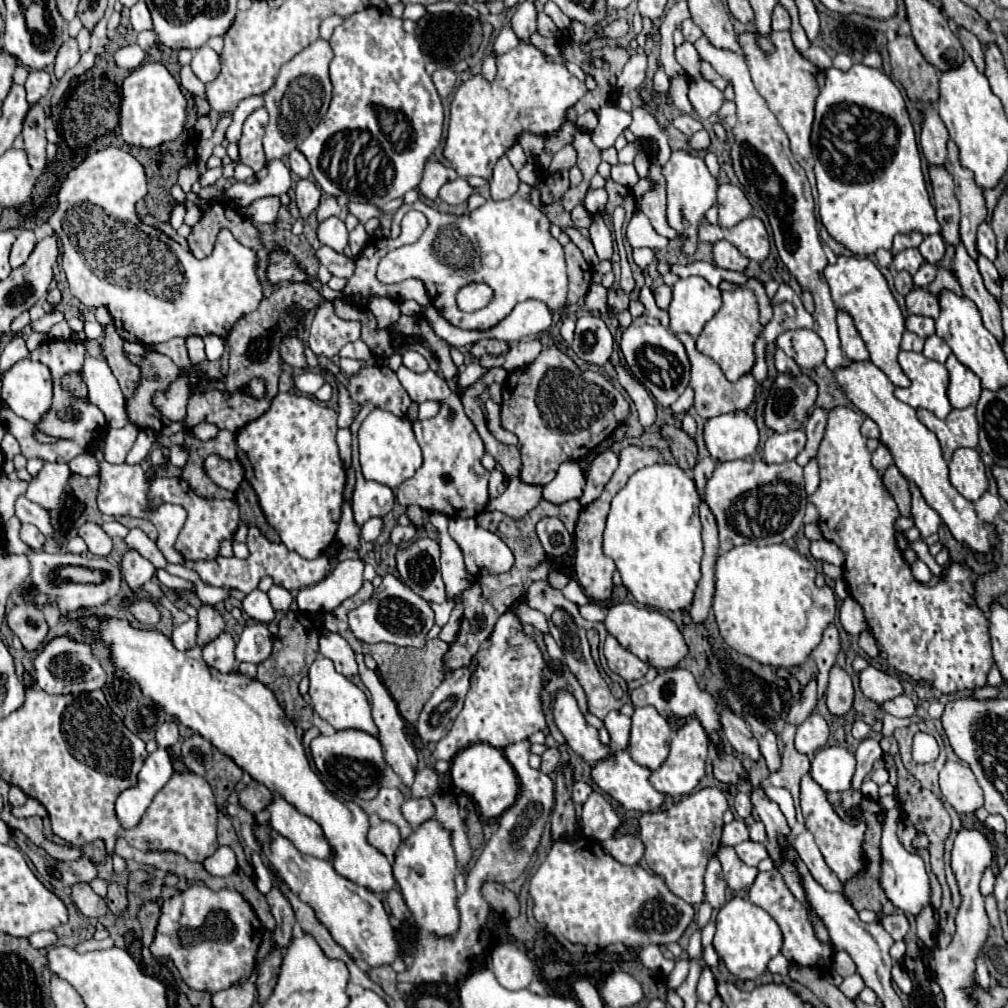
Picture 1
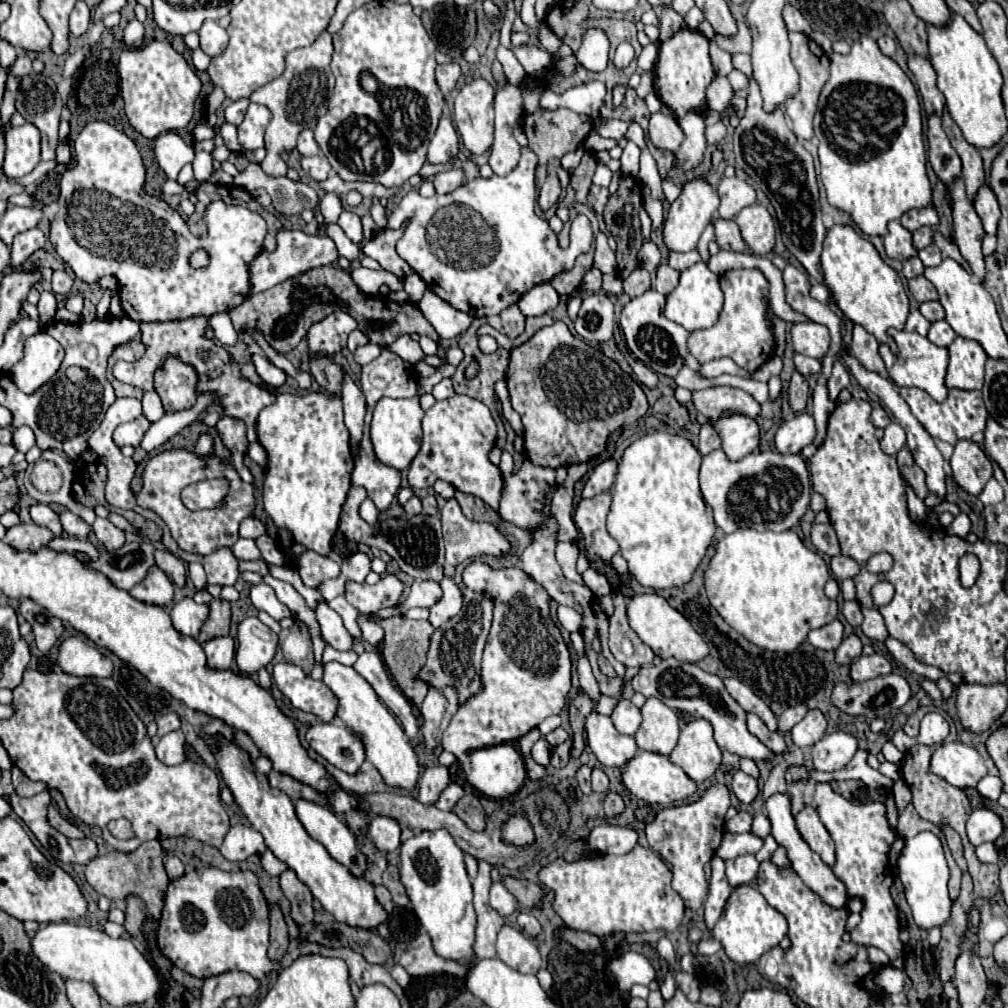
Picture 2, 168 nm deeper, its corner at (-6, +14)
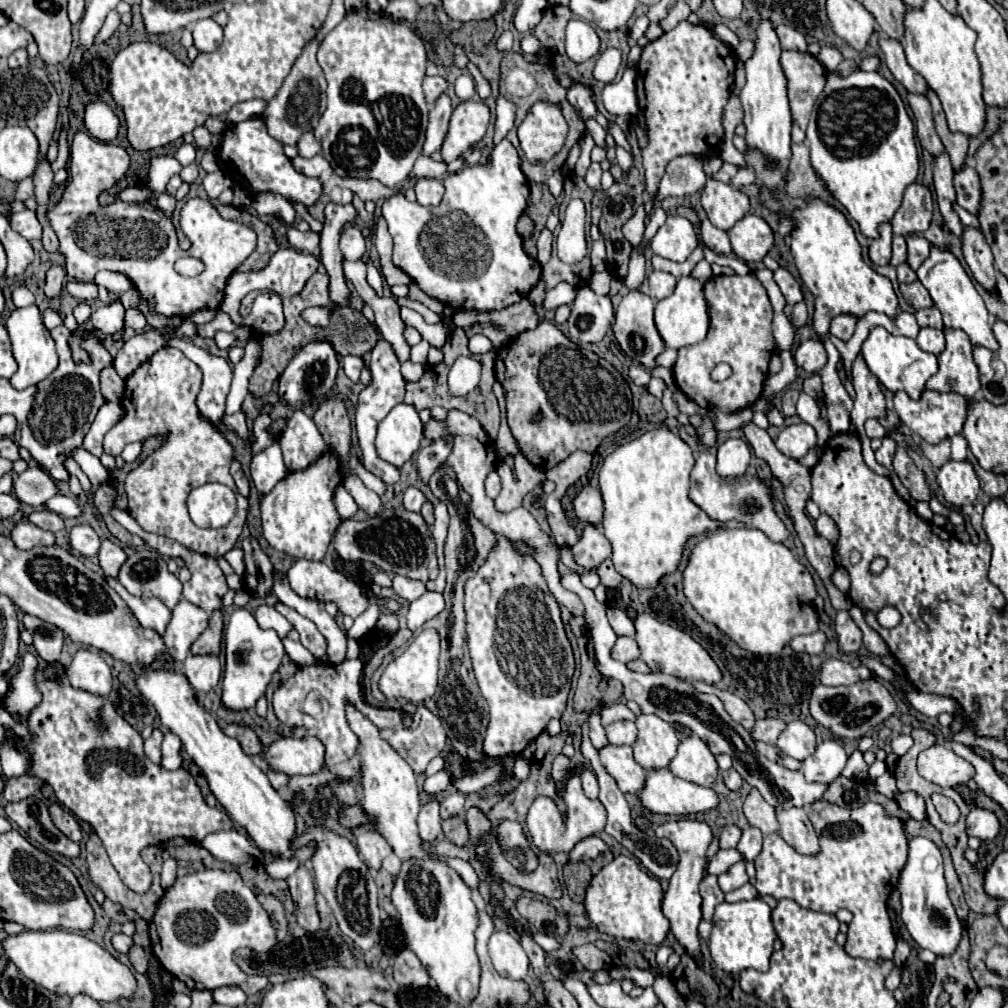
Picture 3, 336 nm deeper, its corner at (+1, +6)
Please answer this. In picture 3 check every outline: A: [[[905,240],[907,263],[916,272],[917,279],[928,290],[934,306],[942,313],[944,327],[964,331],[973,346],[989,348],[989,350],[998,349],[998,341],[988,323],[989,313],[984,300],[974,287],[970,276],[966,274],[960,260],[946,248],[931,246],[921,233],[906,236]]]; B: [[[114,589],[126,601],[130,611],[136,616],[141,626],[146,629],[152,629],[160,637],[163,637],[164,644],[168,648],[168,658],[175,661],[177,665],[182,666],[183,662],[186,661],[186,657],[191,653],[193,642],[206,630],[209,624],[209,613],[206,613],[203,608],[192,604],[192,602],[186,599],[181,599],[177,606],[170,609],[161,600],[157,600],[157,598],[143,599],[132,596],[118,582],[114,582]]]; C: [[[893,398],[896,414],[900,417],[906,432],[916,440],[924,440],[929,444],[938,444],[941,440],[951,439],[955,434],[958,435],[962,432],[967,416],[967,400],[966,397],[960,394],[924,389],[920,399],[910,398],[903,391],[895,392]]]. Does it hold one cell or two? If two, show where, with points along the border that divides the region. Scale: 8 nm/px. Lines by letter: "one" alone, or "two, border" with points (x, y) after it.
A: two, border (931, 246), (923, 262), (914, 270)
B: two, border (172, 609), (171, 618), (167, 623), (163, 636)
C: one

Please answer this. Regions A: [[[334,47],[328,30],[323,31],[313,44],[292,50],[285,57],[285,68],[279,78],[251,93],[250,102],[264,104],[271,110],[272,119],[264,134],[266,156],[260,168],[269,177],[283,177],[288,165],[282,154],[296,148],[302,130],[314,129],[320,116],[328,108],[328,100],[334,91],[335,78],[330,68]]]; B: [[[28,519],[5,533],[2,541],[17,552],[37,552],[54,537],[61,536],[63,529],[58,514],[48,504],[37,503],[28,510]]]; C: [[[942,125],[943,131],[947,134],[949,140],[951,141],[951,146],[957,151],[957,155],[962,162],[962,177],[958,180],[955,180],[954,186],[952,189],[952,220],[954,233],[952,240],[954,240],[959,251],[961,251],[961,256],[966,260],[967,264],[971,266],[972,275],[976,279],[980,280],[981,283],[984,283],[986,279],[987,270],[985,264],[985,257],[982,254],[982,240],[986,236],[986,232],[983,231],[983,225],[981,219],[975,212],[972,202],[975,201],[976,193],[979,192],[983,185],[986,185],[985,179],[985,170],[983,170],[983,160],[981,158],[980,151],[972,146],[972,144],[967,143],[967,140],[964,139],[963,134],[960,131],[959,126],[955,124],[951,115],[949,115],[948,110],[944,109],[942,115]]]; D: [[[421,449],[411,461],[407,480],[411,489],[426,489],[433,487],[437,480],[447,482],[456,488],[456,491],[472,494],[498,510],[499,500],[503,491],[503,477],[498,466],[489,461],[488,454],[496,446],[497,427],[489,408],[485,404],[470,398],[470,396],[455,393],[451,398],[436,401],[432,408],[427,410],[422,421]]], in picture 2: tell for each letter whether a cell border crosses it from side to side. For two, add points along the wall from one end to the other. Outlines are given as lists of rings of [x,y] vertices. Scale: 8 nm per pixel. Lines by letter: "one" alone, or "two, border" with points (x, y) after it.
A: one
B: two, border (28, 519), (45, 527), (54, 536)
C: two, border (962, 177), (966, 197), (971, 203)
D: one

